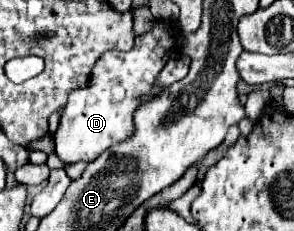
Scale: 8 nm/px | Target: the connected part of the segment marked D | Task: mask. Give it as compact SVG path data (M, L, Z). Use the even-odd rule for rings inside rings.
M155 23L143 35L135 37L135 45L127 53L107 51L95 63L89 85L73 91L67 105L61 111L59 127L55 131L55 153L65 163L85 161L91 163L105 149L133 137L133 113L153 97L161 95L161 87L155 85L157 75L175 57L175 45L181 39L181 31L169 23Z

